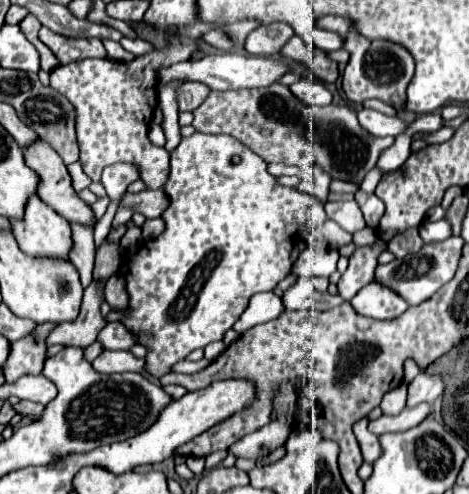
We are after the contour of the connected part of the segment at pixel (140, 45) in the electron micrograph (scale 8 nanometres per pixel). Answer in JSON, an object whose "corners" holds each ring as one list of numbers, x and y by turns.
{"corners":[[123,38,123,40,121,40,121,46,123,46,127,52,135,54,135,56,139,56,139,54,143,54,143,52,151,52,151,48,153,48,149,42,145,42,145,40,141,40,141,38,135,38,135,40]]}

